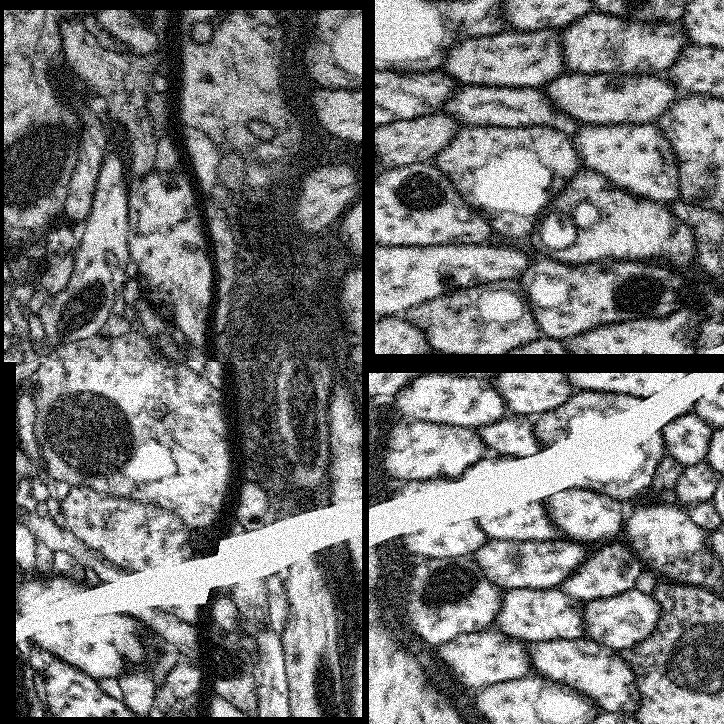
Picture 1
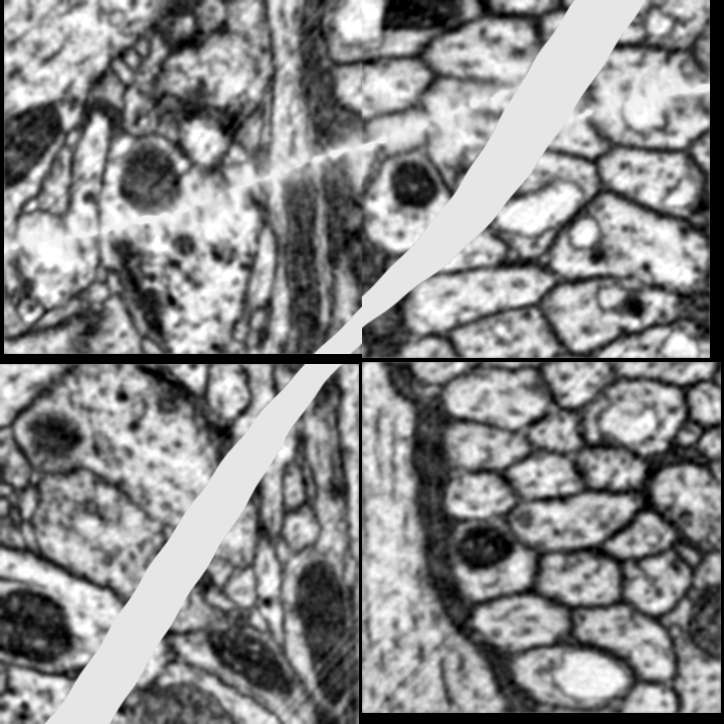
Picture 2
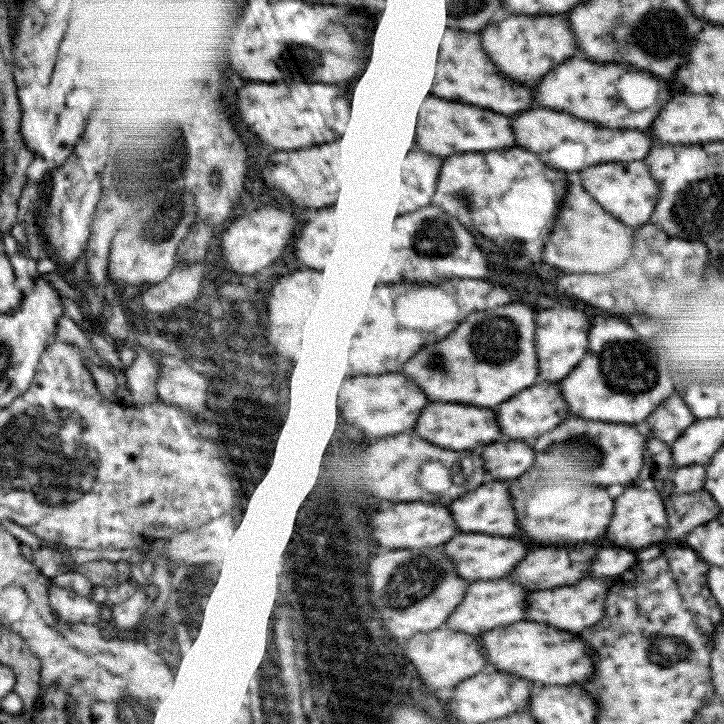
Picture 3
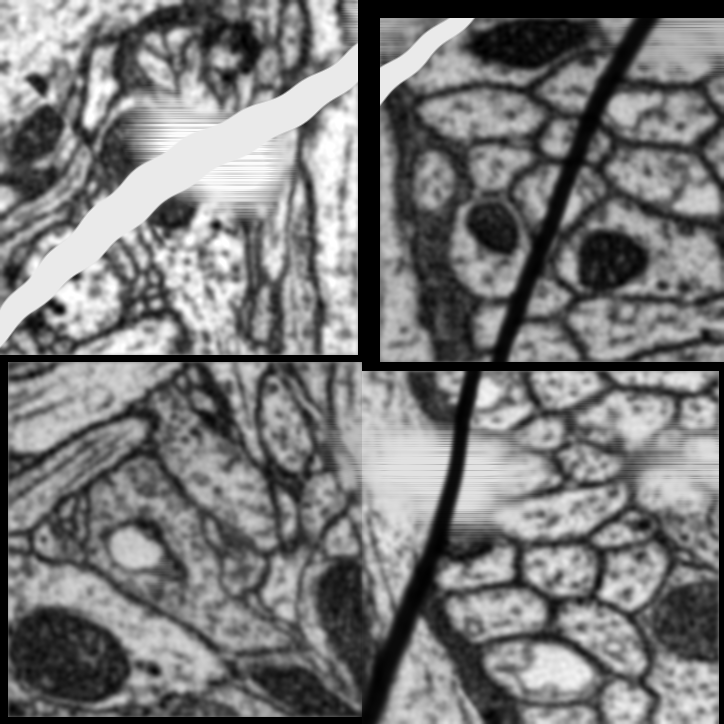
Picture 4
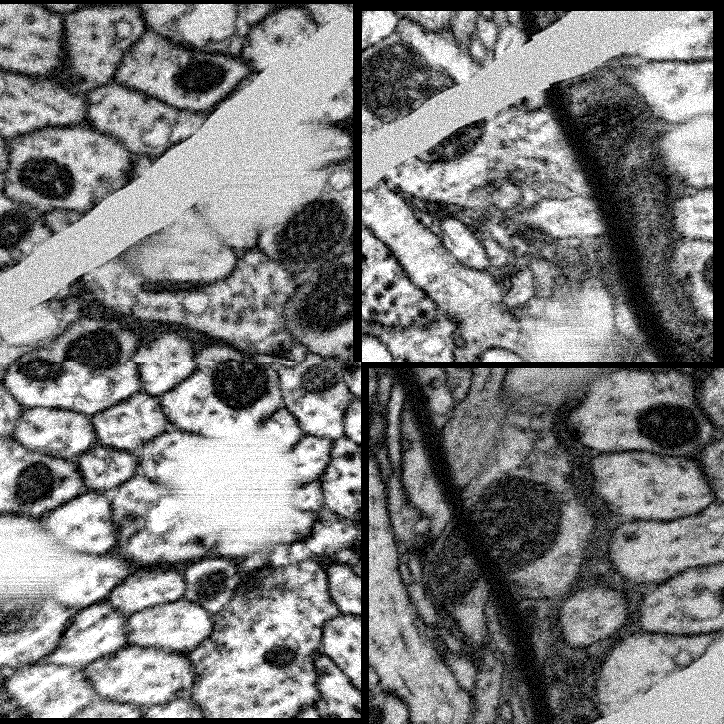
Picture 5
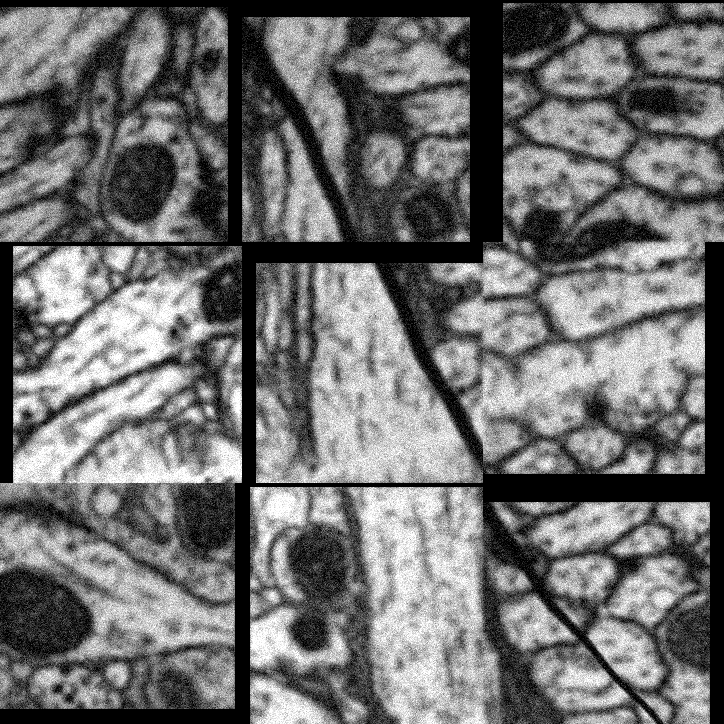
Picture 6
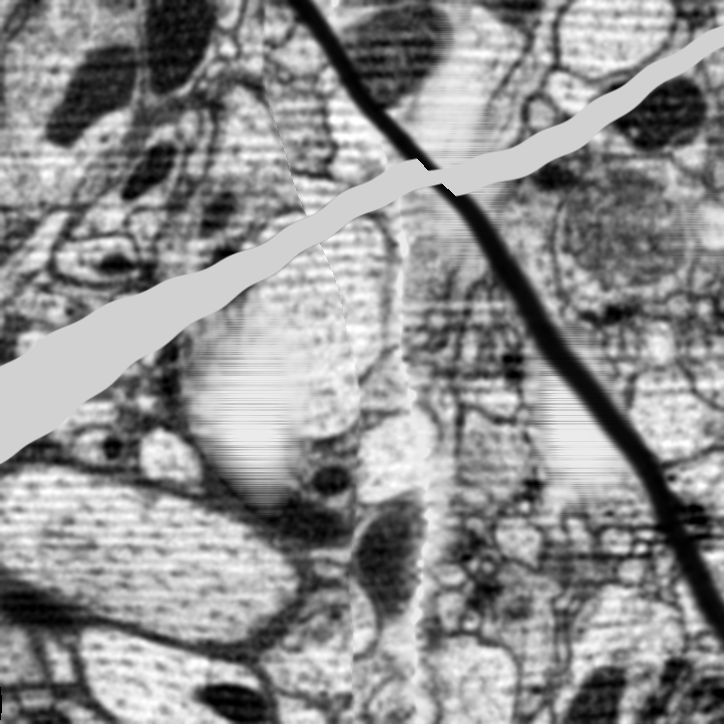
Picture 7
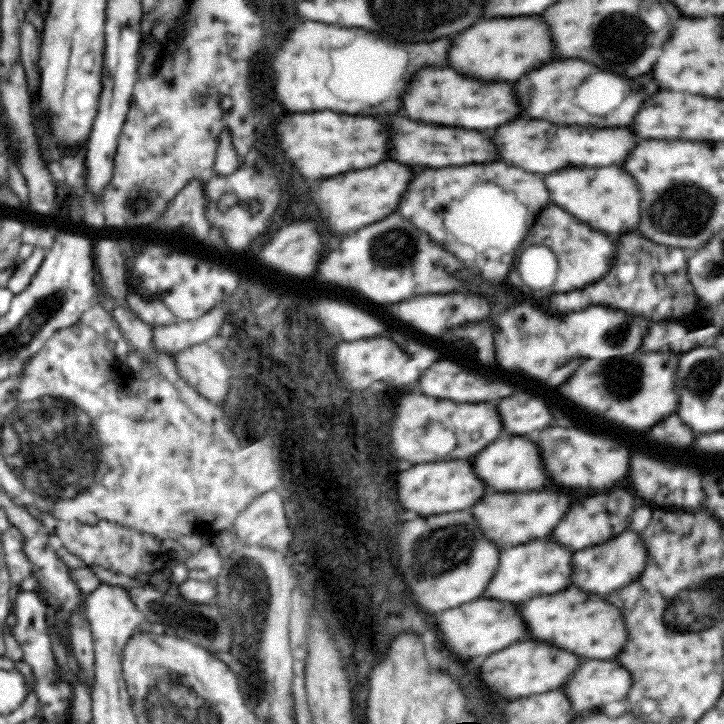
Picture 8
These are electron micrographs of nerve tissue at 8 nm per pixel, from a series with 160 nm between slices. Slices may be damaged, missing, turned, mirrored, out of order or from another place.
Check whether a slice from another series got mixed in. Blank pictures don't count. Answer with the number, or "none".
7

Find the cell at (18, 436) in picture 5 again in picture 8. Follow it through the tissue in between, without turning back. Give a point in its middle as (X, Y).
(466, 381)

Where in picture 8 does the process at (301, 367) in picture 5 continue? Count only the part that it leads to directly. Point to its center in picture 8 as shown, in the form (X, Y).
(708, 398)

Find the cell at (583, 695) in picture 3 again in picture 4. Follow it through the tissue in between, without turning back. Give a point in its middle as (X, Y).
(624, 705)

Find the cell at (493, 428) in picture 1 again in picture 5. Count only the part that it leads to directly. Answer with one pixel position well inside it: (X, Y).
(102, 468)

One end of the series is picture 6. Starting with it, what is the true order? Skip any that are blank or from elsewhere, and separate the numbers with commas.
6, 4, 2, 1, 8, 3, 5

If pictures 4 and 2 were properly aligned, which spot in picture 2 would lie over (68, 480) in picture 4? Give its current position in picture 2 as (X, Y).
(27, 453)

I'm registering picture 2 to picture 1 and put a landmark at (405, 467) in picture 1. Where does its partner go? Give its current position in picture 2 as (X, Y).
(433, 467)

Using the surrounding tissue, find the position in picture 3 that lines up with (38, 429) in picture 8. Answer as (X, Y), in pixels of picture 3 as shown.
(38, 437)

